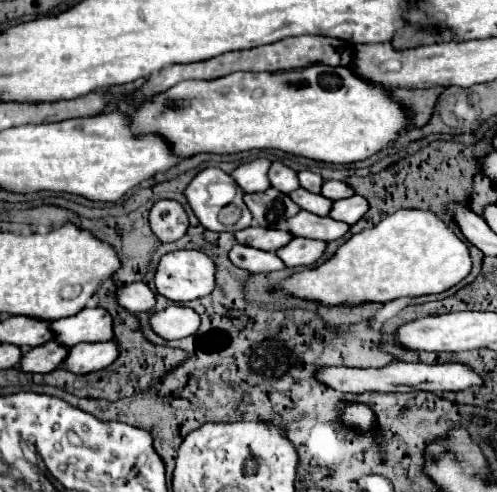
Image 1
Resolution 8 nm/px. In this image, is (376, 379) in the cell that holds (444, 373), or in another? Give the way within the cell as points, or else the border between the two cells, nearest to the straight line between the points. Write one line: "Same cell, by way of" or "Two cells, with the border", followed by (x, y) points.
Same cell, by way of (405, 376)

